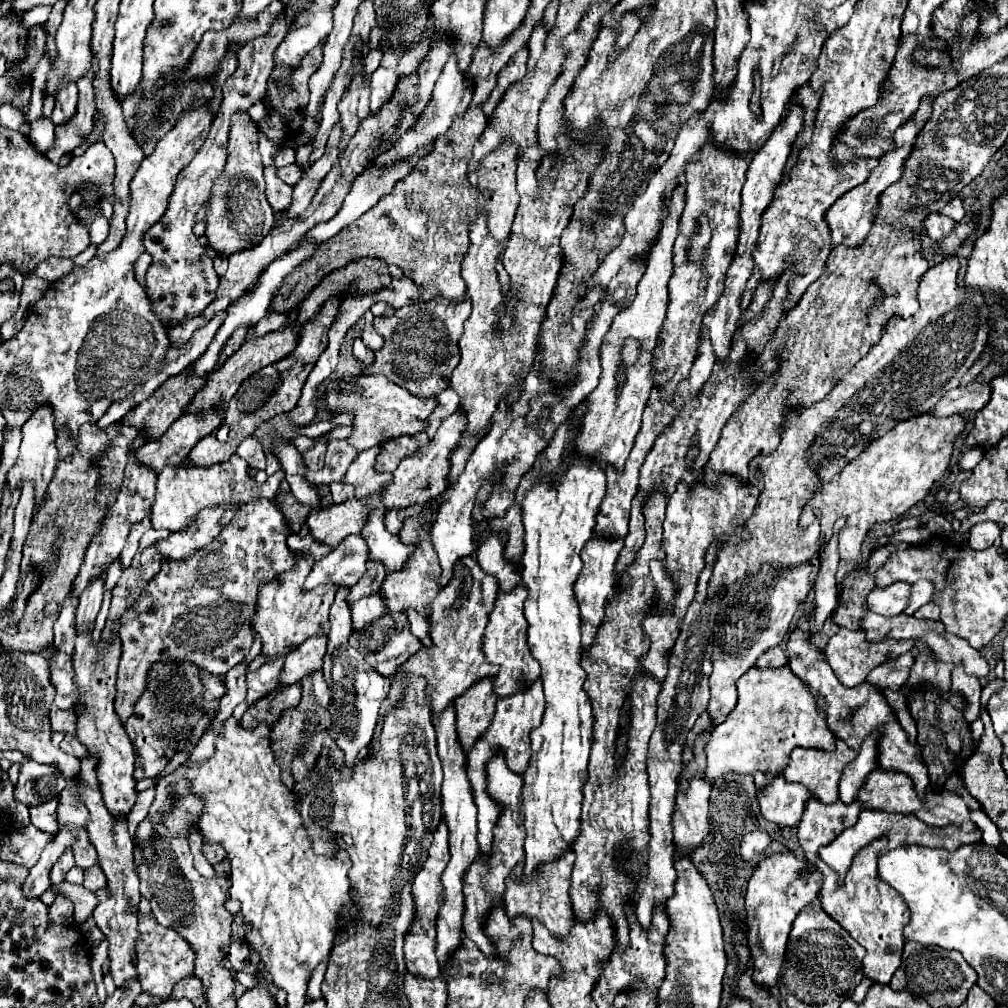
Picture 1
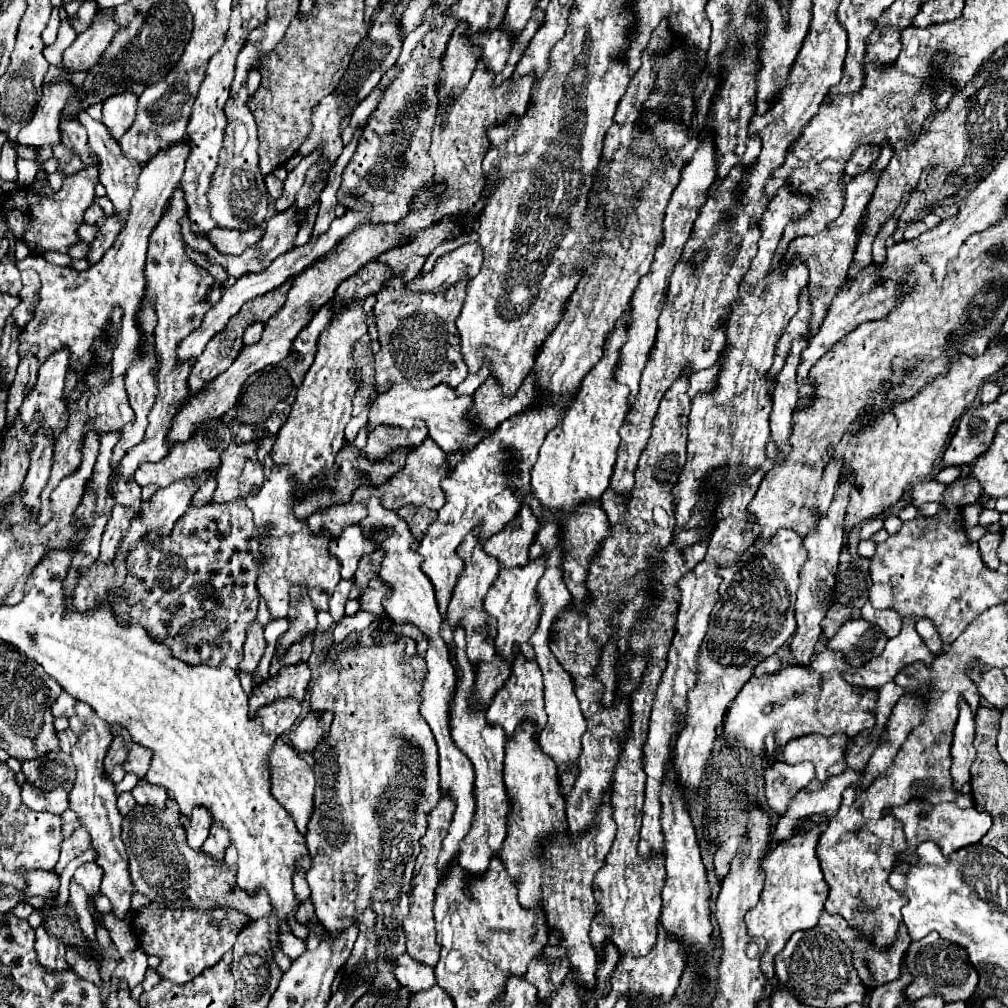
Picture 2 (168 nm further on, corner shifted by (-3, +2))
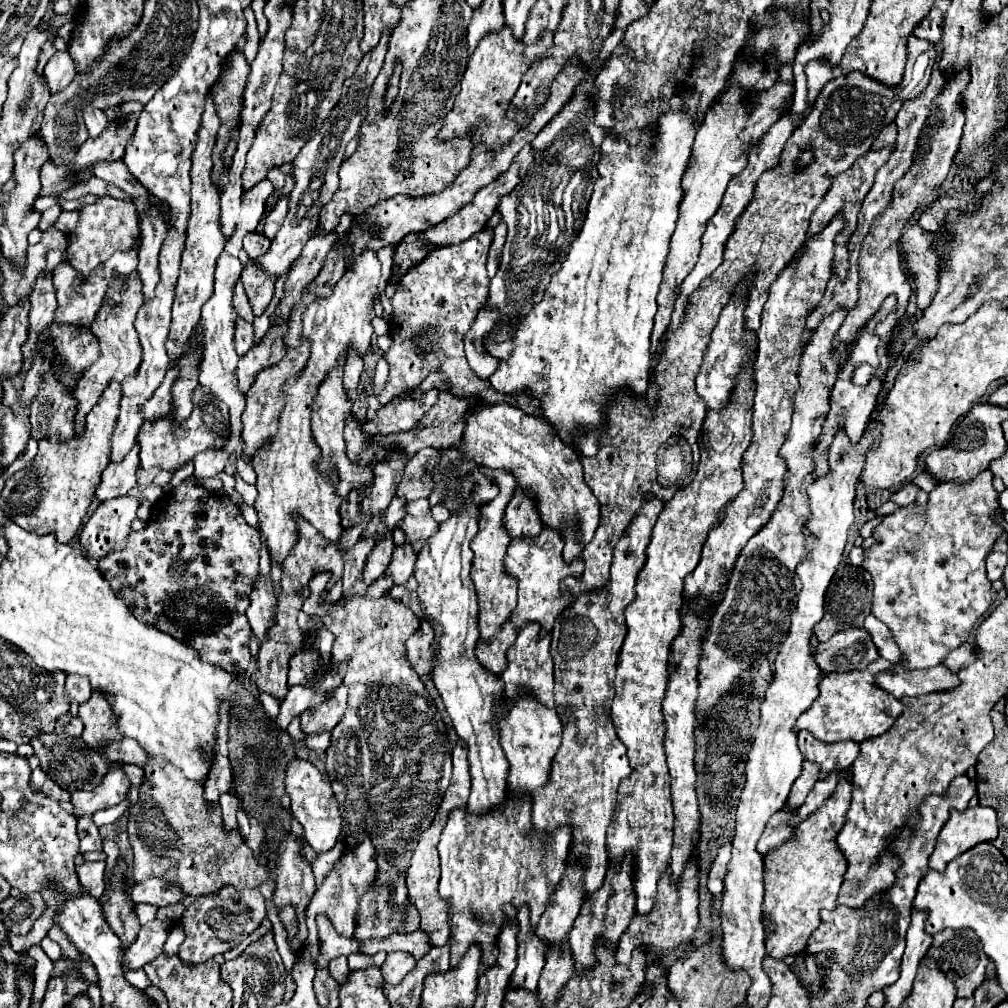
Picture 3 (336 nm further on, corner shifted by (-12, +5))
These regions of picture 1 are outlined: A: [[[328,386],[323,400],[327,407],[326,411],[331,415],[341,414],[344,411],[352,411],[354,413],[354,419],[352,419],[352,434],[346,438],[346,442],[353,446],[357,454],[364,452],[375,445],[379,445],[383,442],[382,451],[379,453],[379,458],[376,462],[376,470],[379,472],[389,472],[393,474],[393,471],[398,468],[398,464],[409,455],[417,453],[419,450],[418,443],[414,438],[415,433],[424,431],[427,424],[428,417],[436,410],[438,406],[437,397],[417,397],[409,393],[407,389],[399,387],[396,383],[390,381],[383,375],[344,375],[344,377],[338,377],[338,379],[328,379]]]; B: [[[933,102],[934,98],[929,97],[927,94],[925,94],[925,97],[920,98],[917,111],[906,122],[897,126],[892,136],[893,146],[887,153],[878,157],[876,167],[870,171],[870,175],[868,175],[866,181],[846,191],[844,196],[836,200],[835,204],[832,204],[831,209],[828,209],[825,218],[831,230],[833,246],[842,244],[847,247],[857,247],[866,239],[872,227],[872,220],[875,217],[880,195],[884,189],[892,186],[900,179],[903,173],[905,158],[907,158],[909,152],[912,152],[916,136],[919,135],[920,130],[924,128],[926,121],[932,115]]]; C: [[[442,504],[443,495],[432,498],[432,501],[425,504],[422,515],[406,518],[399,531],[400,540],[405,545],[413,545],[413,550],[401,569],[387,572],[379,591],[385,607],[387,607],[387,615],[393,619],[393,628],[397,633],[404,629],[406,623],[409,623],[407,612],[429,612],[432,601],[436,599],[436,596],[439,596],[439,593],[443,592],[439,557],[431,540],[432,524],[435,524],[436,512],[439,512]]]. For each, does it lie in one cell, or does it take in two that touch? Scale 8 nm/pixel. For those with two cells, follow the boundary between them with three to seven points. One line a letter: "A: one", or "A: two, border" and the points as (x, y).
A: two, border (413, 436), (411, 434), (401, 434), (388, 438), (383, 442)
B: one
C: one

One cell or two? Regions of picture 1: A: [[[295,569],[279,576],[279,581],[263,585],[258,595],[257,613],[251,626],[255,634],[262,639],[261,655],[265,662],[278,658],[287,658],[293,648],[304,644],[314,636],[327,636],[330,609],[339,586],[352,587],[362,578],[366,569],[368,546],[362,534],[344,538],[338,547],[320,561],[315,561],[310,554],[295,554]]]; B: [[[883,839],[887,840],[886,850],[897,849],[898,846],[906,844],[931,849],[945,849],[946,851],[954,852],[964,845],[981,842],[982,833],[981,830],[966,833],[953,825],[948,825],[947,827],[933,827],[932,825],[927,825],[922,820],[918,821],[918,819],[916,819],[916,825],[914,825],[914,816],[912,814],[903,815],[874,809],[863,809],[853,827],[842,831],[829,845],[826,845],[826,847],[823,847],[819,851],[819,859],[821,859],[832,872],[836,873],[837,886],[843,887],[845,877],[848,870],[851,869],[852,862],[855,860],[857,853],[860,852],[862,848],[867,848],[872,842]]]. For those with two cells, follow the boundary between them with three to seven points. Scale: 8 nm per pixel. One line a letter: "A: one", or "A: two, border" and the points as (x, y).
A: two, border (315, 561), (305, 577), (304, 586), (307, 589), (326, 584), (333, 584), (337, 587)
B: one

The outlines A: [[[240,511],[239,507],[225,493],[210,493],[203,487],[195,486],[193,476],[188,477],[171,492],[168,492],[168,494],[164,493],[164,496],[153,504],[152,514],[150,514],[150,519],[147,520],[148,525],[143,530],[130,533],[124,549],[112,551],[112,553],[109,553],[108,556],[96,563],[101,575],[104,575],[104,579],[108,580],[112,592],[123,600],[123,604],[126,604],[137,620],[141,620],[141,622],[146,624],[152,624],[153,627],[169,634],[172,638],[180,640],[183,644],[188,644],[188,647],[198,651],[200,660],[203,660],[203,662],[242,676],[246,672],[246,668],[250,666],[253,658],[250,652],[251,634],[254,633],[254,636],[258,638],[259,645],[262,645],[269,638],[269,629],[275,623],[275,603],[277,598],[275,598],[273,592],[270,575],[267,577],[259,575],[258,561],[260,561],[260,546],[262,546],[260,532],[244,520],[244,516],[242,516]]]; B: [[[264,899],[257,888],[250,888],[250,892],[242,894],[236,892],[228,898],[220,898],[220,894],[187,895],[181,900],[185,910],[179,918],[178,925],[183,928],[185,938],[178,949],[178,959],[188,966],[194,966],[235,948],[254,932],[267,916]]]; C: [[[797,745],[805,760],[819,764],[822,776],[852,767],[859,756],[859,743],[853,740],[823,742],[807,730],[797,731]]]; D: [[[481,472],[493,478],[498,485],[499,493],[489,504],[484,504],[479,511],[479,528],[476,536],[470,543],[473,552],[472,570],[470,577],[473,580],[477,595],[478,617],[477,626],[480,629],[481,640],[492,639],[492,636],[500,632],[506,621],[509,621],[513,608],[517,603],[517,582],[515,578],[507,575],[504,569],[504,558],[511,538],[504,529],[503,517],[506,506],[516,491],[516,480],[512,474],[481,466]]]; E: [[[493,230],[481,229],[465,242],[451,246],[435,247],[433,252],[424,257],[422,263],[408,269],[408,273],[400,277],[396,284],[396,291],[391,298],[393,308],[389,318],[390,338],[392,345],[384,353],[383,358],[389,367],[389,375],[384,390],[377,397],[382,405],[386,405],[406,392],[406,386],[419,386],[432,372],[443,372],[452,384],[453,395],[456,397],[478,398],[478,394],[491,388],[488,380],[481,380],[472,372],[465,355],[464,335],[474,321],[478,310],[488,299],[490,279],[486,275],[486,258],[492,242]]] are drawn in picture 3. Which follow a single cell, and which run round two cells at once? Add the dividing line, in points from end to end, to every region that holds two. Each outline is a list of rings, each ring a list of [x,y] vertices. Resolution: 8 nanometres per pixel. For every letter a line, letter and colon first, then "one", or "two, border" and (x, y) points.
A: two, border (258, 574), (249, 596), (249, 604), (244, 613), (252, 633)
B: one
C: one
D: one
E: one

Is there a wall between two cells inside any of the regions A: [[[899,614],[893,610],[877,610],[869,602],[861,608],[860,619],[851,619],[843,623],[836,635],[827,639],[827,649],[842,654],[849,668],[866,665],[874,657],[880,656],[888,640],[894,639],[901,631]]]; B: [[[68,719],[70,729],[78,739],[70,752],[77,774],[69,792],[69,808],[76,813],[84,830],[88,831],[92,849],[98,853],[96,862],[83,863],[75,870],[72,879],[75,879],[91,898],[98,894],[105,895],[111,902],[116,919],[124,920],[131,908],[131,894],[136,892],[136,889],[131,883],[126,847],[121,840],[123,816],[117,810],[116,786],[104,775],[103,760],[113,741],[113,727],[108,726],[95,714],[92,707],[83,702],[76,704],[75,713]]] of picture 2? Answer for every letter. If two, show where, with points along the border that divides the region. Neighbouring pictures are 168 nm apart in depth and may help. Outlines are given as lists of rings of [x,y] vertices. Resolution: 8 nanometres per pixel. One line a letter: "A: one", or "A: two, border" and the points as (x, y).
A: two, border (860, 618), (875, 625), (888, 639)
B: two, border (97, 862), (101, 871), (101, 878), (99, 880), (100, 893)

